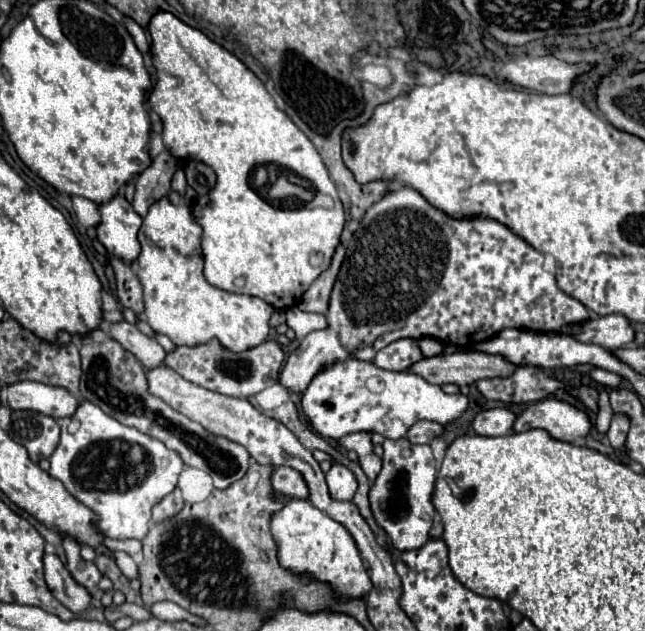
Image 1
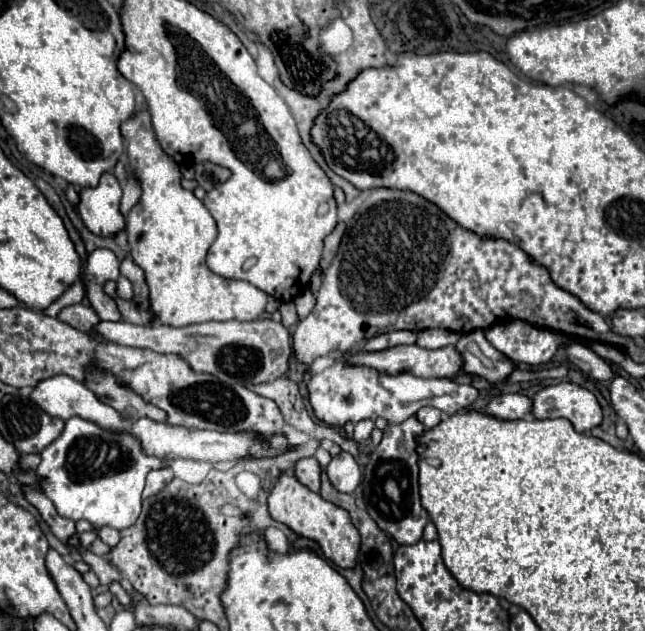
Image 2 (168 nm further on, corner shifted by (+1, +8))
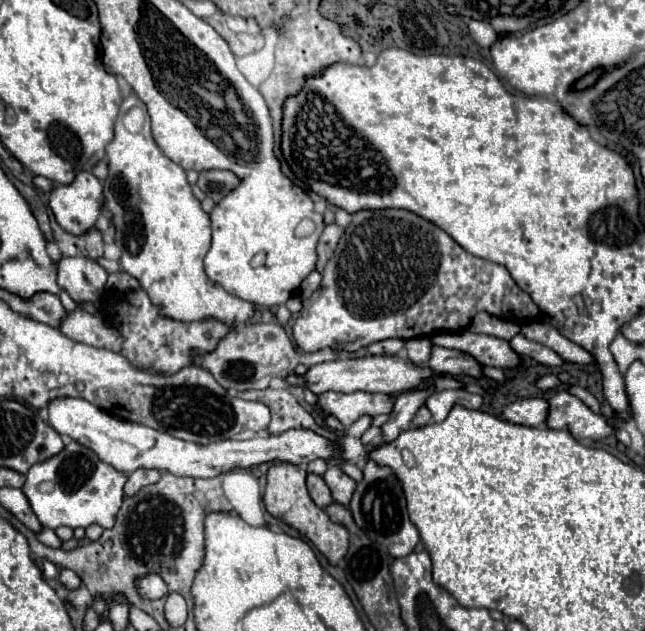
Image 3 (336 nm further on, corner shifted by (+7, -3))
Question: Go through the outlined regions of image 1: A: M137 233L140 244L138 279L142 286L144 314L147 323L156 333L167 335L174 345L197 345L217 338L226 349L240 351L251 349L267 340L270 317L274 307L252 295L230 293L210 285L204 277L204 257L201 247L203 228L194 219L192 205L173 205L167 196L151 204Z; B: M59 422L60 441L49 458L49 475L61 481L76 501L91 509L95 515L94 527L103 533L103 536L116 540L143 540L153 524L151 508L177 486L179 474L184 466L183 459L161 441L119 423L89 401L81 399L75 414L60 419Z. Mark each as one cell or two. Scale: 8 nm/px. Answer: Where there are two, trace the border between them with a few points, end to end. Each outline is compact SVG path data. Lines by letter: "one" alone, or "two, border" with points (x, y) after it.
A: one
B: one

